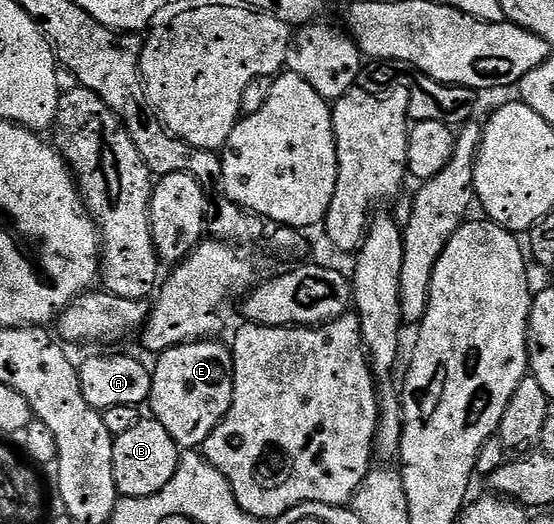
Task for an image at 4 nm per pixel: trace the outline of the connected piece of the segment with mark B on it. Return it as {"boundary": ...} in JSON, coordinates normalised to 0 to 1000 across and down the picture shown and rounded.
{"boundary":[[[253,798],[247,813],[208,834],[204,851],[204,912],[217,948],[262,950],[305,927],[305,912],[319,905],[327,859],[305,836],[298,813],[276,798]]]}

